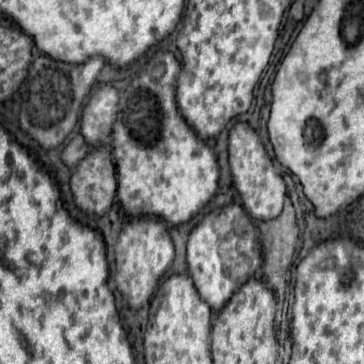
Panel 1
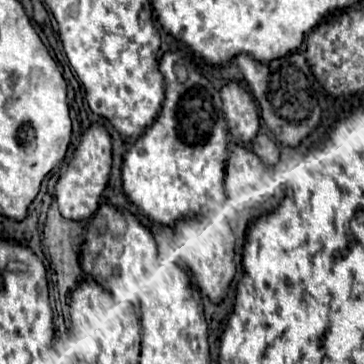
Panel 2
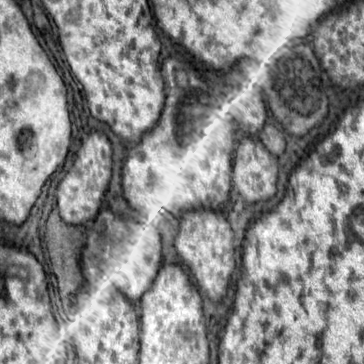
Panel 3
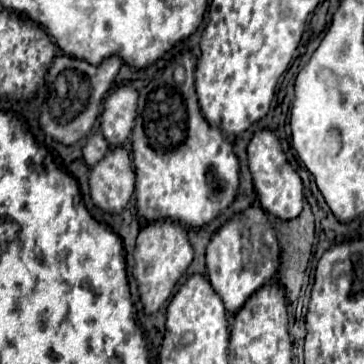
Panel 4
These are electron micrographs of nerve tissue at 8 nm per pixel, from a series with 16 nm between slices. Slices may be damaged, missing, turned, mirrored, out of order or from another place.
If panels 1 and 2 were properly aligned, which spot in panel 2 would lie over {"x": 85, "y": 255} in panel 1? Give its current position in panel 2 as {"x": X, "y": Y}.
{"x": 265, "y": 244}

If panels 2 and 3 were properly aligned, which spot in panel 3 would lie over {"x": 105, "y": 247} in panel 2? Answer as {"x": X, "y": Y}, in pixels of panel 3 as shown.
{"x": 106, "y": 251}

